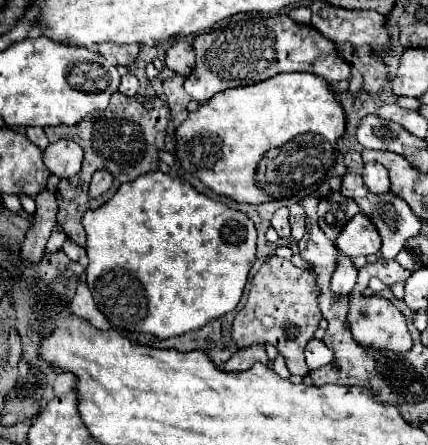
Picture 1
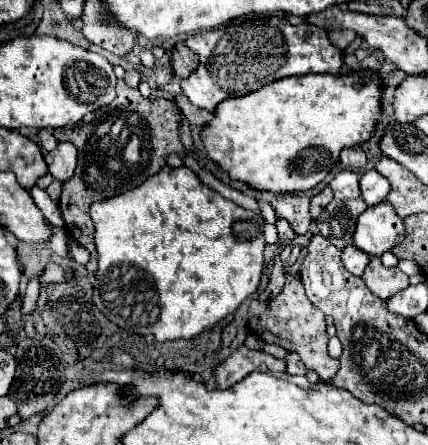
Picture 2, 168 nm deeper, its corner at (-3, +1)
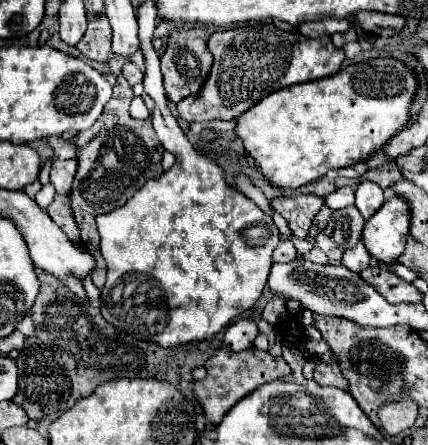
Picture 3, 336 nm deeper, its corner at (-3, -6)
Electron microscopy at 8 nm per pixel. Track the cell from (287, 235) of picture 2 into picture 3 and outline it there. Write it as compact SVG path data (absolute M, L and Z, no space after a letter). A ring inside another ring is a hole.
M281 242L273 252L273 262L291 262L297 258L297 252L291 242Z

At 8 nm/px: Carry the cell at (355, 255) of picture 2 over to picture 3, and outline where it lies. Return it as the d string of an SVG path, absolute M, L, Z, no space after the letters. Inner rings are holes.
M359 242L355 248L349 248L349 250L345 252L345 256L343 256L341 262L343 262L343 266L347 266L347 268L353 270L353 272L361 272L363 268L369 266L371 256L369 256L367 248L363 246L363 242Z

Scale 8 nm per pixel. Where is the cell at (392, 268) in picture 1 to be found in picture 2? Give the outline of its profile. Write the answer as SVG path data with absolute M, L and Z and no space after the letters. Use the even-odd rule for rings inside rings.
M373 257L363 273L363 283L369 287L369 291L377 297L391 297L399 291L403 291L409 285L409 279L403 271L397 267L385 267L379 257Z

